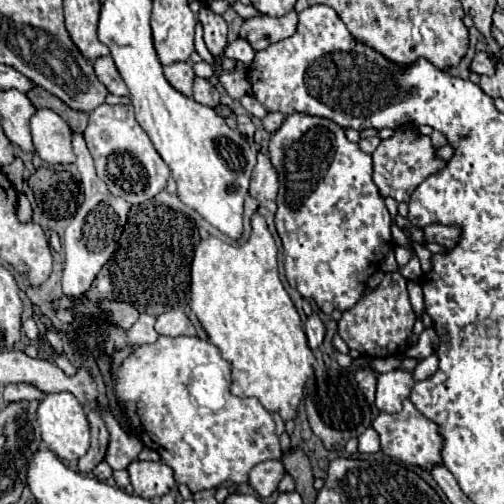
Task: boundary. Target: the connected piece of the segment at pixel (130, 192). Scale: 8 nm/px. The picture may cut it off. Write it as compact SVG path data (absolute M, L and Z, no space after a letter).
M102 104L90 112L88 128L84 130L84 140L94 158L98 176L108 184L110 192L124 198L128 204L142 204L150 200L160 190L164 190L170 176L170 168L160 160L160 154L152 148L148 134L136 122L134 108Z

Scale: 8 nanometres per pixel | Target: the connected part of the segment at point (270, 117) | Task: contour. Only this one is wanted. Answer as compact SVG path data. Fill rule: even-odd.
M268 112L264 116L264 120L262 120L262 124L264 124L264 128L268 132L276 132L276 128L280 128L282 122L284 122L284 114L282 112Z

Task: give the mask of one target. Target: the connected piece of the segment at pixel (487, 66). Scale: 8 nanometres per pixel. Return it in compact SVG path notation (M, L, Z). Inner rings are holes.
M476 52L474 60L470 62L470 72L476 72L476 74L492 74L494 72L494 62L490 60L490 56L486 52Z

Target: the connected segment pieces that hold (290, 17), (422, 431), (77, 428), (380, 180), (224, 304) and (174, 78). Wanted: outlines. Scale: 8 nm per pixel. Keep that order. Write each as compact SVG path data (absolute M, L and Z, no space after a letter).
M292 10L280 18L270 18L264 14L246 18L240 28L240 38L248 40L252 50L264 50L270 44L276 44L296 32L298 26L298 14Z
M404 400L404 408L398 414L380 412L378 418L372 422L372 428L378 432L380 446L386 456L402 460L412 466L420 466L422 470L428 470L428 472L436 466L442 466L444 438L440 434L440 428L436 422L428 420L422 412L418 412L410 400Z
M58 392L58 394L46 394L46 398L40 402L38 412L36 412L38 424L40 424L40 434L42 440L46 442L46 446L50 450L56 452L58 458L62 460L80 460L88 448L90 448L90 428L88 428L88 420L84 414L82 404L76 400L76 396L72 396L70 392Z
M406 126L396 130L390 140L382 140L372 154L374 158L374 184L380 190L382 198L394 198L396 202L408 202L410 194L432 174L446 166L446 160L436 156L436 148L430 144L428 136L420 136L416 128Z
M254 214L252 220L250 220L250 226L252 226L252 234L250 238L246 240L246 244L240 244L240 246L228 246L224 240L216 238L216 236L208 236L204 240L200 240L200 244L196 246L196 252L194 252L194 260L192 260L192 270L190 270L190 308L192 312L198 316L202 328L206 330L210 342L214 346L220 348L222 356L224 358L230 358L230 364L232 364L232 386L230 386L230 392L234 396L242 396L242 398L258 398L260 404L270 410L270 412L280 412L280 416L284 420L288 418L294 418L296 416L296 406L302 398L302 392L304 392L304 384L308 380L308 376L314 372L314 354L312 350L308 348L306 344L306 334L302 330L302 320L298 316L298 310L294 308L284 284L280 282L280 274L278 274L278 264L276 264L276 244L274 244L274 238L266 226L266 220L260 216L260 214Z
M176 62L170 66L164 66L166 80L184 96L192 96L192 82L196 78L190 62Z

